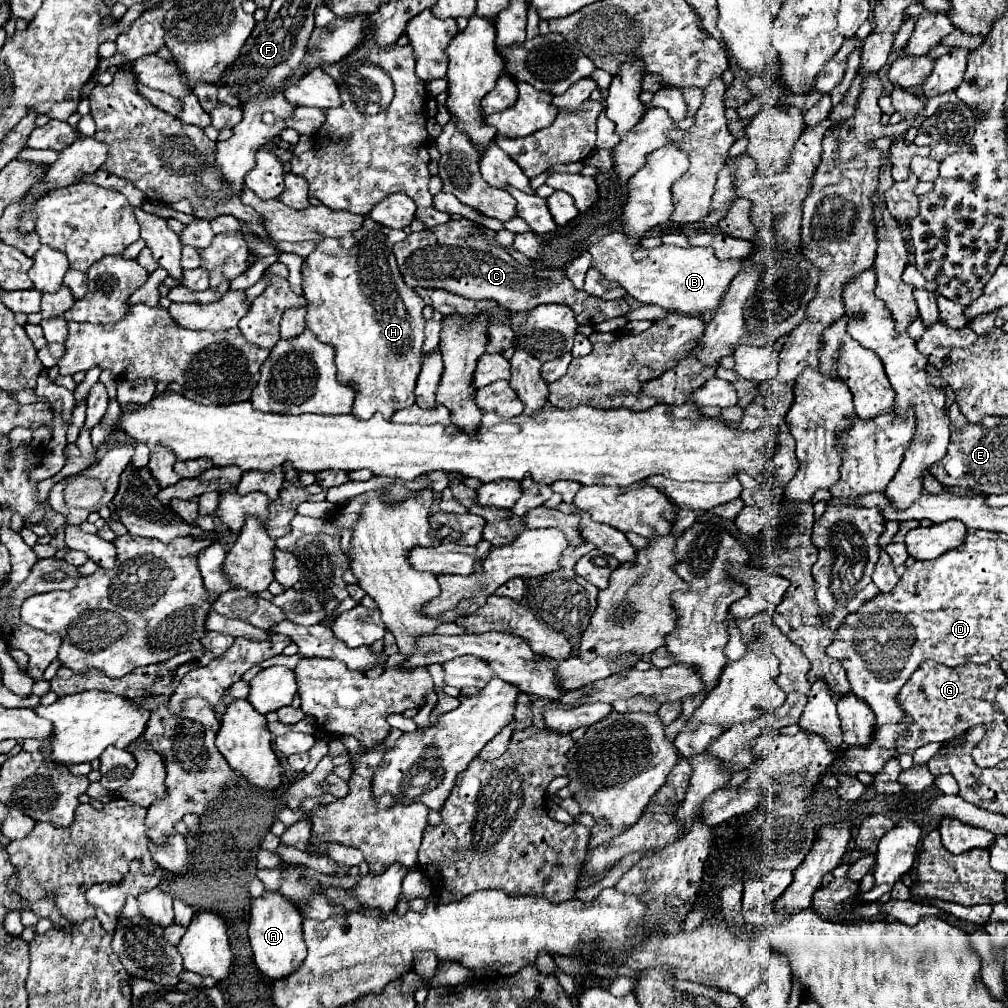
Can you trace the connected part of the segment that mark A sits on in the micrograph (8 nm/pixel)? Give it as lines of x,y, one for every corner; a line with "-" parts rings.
264,892
250,904
248,938
258,970
270,980
282,980
302,966
306,958
306,946
302,938
302,914
280,892

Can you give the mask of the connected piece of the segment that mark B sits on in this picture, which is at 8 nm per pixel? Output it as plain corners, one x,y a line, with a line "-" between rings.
612,232
588,248
592,254
592,268
606,276
606,280
618,282
620,288
624,288
624,292
640,304
656,304
668,312
700,314
718,308
730,280
742,268
742,262
718,260
714,250
704,246
678,248
662,244
658,248
644,250
646,256
642,260
634,258
636,250
638,246
630,244
620,232

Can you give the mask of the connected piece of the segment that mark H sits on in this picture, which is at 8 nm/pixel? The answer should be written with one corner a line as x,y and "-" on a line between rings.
364,216
362,228
354,234
356,246
352,250
342,248
338,238
318,238
314,252
302,266
302,290
308,300
306,326
318,336
318,340
334,346
340,382
358,384
352,414
362,420
368,420
376,412
390,418
392,412
414,404
414,386
422,368
426,320
422,316
424,300
414,290
406,288
394,260
392,246
404,238
404,230
390,230
374,222
370,216

